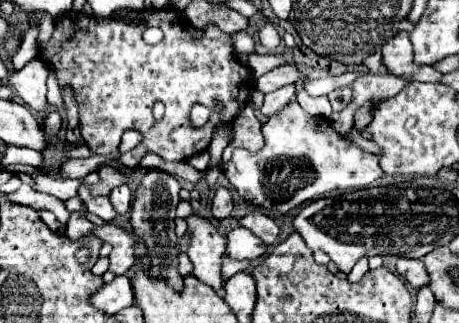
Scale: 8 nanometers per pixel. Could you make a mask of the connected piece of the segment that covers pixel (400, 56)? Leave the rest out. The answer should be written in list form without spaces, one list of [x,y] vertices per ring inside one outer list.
[[[401,31],[393,39],[389,39],[383,49],[383,65],[395,77],[403,77],[407,81],[423,81],[423,83],[436,83],[441,80],[441,73],[429,65],[415,65],[413,60],[413,47],[407,39],[407,33]]]

